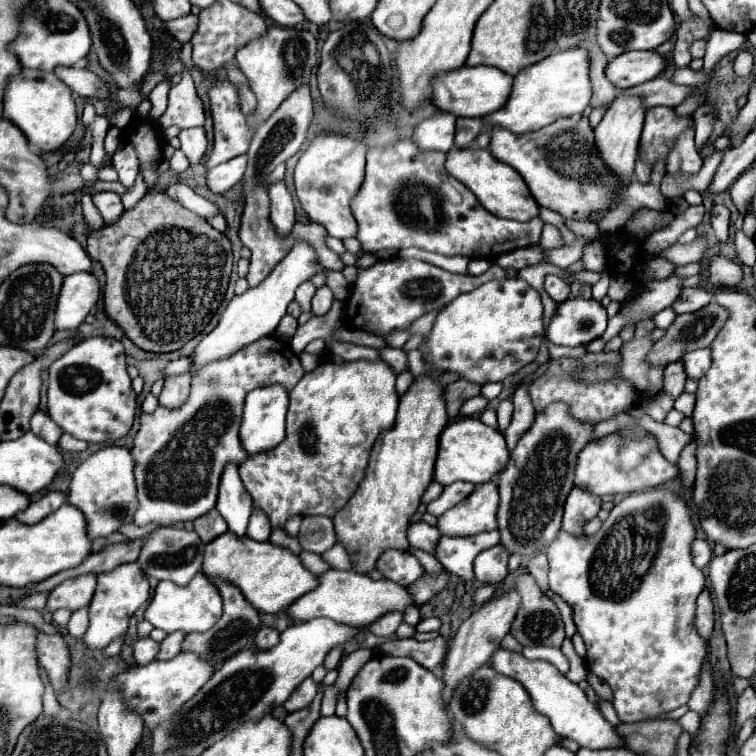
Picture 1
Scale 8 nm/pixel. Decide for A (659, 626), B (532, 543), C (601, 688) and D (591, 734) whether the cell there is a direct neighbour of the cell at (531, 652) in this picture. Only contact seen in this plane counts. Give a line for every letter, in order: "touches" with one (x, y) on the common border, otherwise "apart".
A: apart
B: apart
C: apart
D: touches (543, 660)

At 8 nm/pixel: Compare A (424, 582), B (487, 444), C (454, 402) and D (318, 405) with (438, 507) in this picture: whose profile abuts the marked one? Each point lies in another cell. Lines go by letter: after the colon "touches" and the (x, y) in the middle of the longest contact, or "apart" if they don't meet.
A: apart
B: touches (460, 480)
C: apart
D: apart

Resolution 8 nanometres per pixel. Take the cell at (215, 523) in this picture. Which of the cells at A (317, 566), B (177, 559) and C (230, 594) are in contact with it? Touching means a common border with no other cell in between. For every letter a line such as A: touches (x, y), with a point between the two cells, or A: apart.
A: apart
B: touches (199, 537)
C: apart

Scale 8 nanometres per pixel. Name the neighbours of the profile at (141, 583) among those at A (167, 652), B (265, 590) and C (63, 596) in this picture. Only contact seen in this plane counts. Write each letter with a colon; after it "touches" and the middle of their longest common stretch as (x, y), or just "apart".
A: apart
B: apart
C: touches (94, 590)

